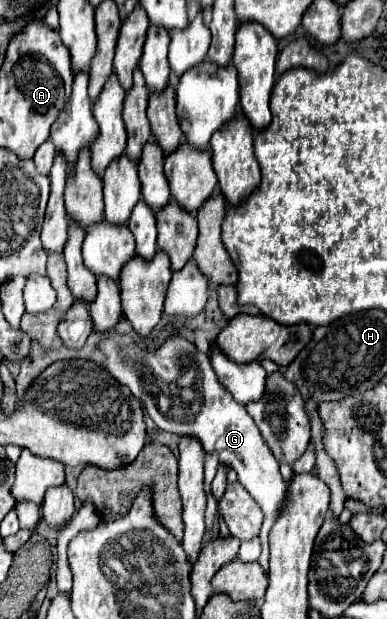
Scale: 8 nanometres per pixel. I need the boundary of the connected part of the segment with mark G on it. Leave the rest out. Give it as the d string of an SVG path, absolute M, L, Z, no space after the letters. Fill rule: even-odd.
M109 332L107 338L97 342L97 348L105 354L103 366L109 370L109 374L113 374L117 382L127 386L133 396L141 400L147 414L161 430L179 436L197 436L207 454L215 452L223 464L229 464L239 474L239 482L247 488L265 514L265 522L259 533L262 552L258 562L268 576L270 551L267 536L281 510L281 500L285 498L287 486L281 478L279 462L273 458L269 446L265 446L257 424L247 414L245 406L235 402L233 396L219 384L209 356L193 342L177 334L169 336L155 352L139 348L133 338L117 332Z

